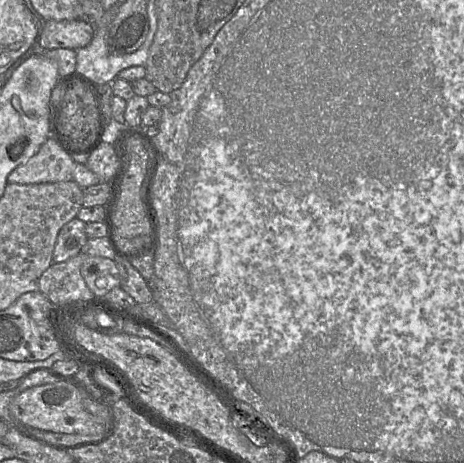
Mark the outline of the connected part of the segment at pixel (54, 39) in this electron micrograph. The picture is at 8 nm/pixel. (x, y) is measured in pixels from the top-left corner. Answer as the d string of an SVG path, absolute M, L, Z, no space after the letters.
M46 20L42 23L37 40L40 51L67 48L77 50L88 46L94 36L95 27L81 20Z

